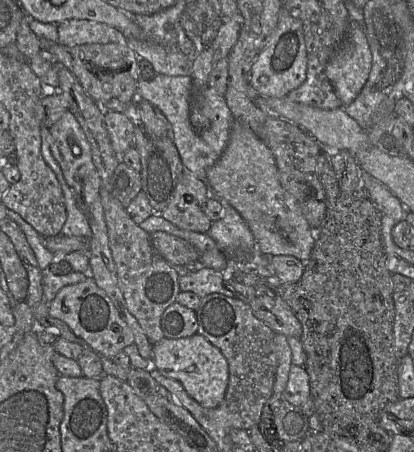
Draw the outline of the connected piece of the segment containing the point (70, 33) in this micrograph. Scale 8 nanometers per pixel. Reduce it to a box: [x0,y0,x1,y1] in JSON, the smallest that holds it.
[57,19,127,47]

